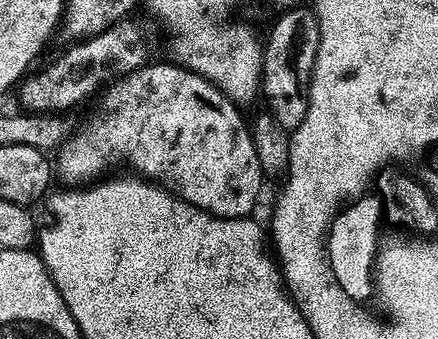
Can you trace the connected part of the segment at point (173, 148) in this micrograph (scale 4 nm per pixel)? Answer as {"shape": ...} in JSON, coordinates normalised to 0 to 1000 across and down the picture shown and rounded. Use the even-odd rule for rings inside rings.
{"shape":[[[340,183],[320,201],[313,212],[295,212],[290,224],[274,227],[272,236],[244,251],[242,268],[235,274],[237,307],[249,319],[247,354],[231,360],[221,378],[210,378],[203,389],[192,389],[185,401],[171,398],[158,410],[155,422],[144,437],[135,440],[132,463],[137,460],[137,496],[132,484],[132,507],[155,528],[155,537],[205,537],[224,507],[235,496],[260,481],[265,469],[285,472],[301,499],[308,501],[322,522],[336,525],[340,534],[354,537],[368,555],[393,569],[395,578],[406,578],[411,587],[452,608],[466,625],[479,628],[484,637],[505,637],[507,643],[566,643],[578,634],[575,611],[584,602],[584,587],[594,578],[594,552],[607,534],[607,516],[591,490],[589,463],[580,448],[580,428],[573,416],[568,369],[557,366],[557,354],[548,345],[550,322],[530,304],[530,292],[511,280],[493,251],[482,248],[466,224],[457,224],[450,212],[434,212],[427,201],[409,186],[390,183],[393,189],[354,189]]]}

